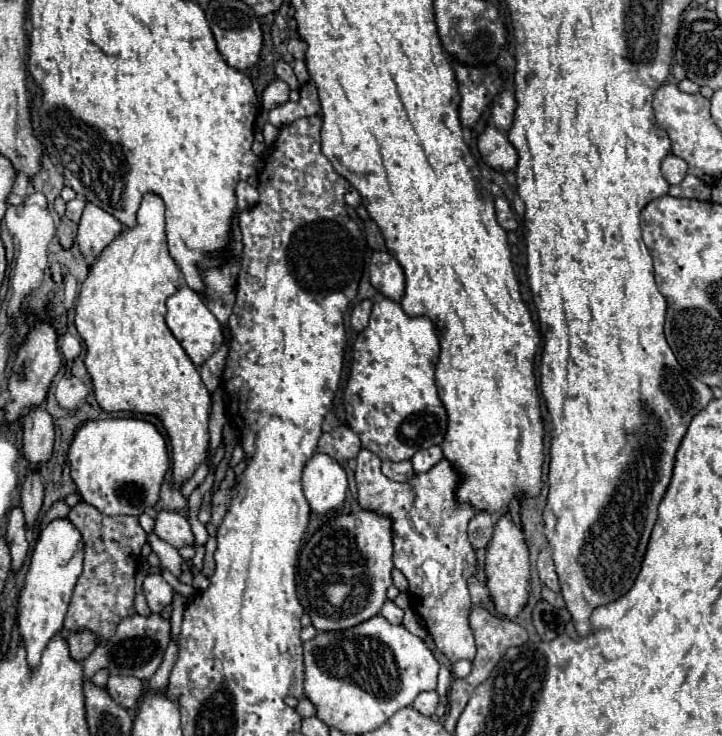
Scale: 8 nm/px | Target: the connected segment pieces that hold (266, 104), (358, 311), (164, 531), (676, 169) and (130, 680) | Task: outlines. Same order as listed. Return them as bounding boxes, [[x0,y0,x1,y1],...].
[[261,78,289,112],[351,300,373,332],[153,510,193,548],[661,154,687,184],[107,676,143,710]]

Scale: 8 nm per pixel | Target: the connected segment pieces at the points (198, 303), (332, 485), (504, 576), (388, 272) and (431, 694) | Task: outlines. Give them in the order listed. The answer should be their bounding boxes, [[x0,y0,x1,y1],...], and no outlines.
[[165,286,223,366],[303,452,347,514],[485,514,531,618],[369,252,405,302],[413,690,439,716]]

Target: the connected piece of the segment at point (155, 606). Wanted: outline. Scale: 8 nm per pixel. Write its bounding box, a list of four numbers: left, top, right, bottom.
[143,574,173,614]

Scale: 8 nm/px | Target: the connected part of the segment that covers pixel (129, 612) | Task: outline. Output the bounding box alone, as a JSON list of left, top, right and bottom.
[65,502,147,644]

